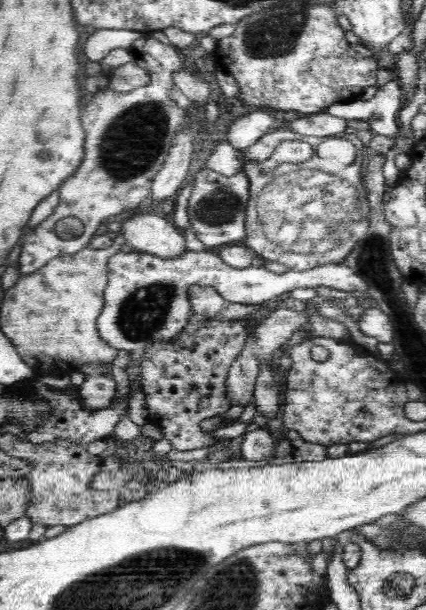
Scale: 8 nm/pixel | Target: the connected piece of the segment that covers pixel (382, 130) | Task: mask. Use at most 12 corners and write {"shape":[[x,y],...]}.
{"shape":[[399,79],[371,99],[331,105],[327,112],[367,121],[396,139],[403,90]]}

